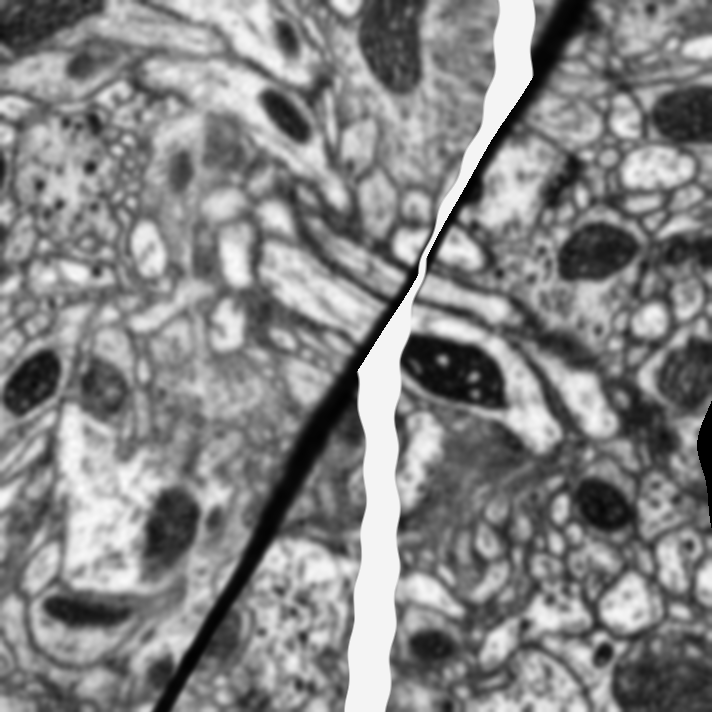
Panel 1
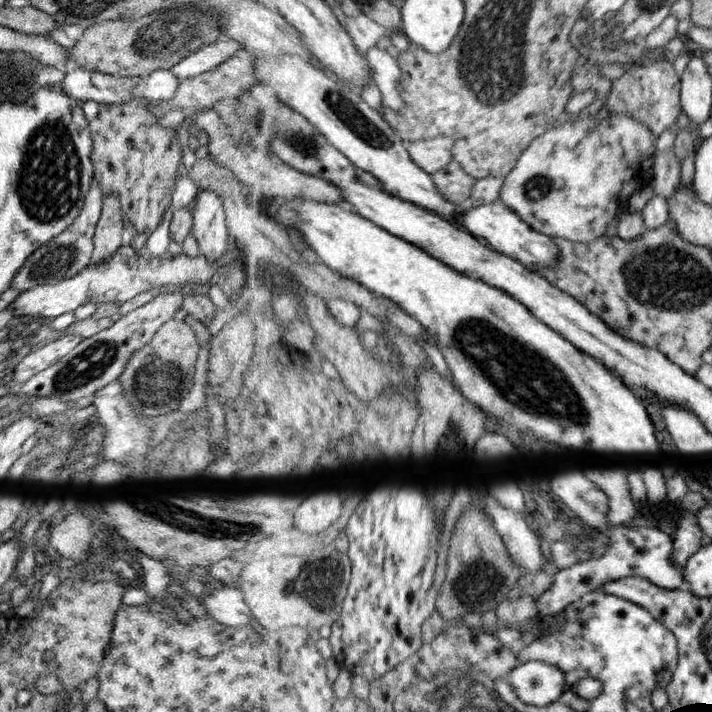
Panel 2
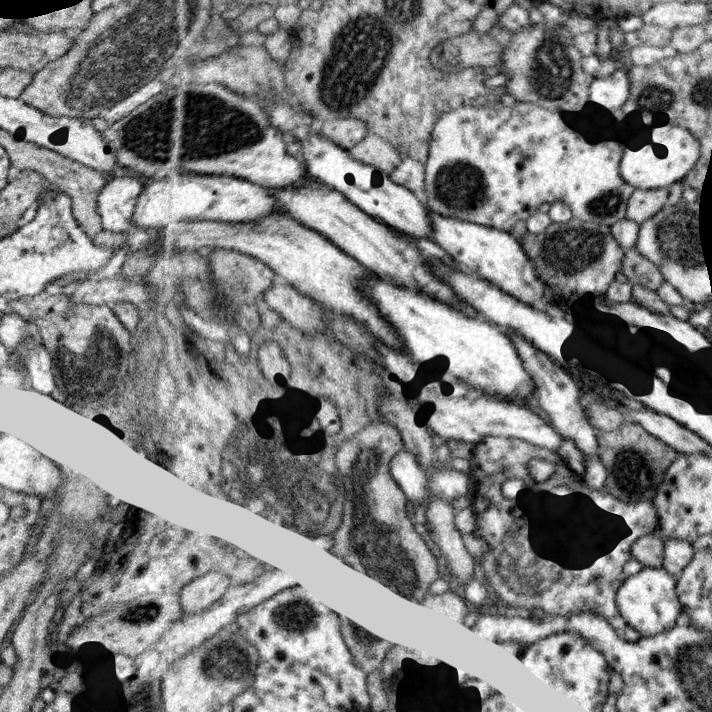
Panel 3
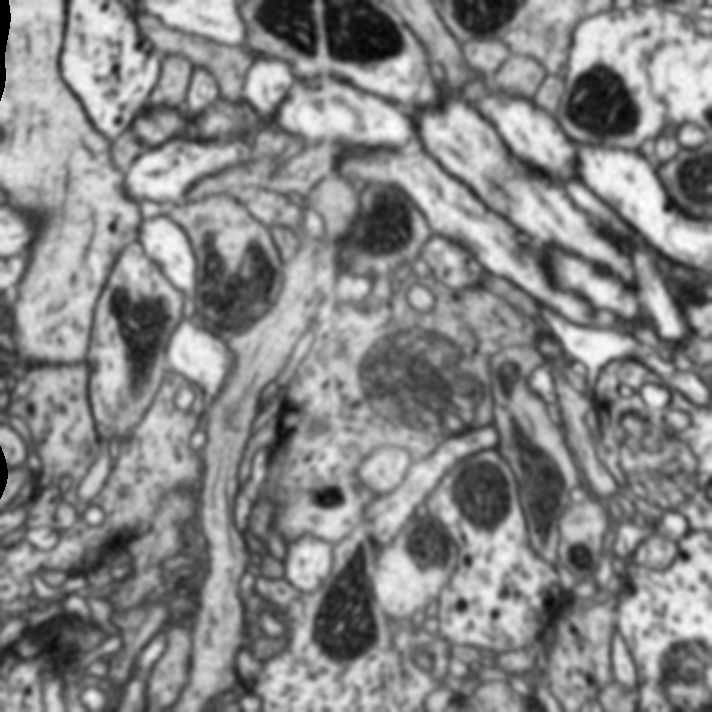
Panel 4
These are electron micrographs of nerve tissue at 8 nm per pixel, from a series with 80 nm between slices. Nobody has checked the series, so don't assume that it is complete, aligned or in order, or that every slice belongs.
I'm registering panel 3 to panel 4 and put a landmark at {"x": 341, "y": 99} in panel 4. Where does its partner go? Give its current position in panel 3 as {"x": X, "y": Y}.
{"x": 186, "y": 189}

